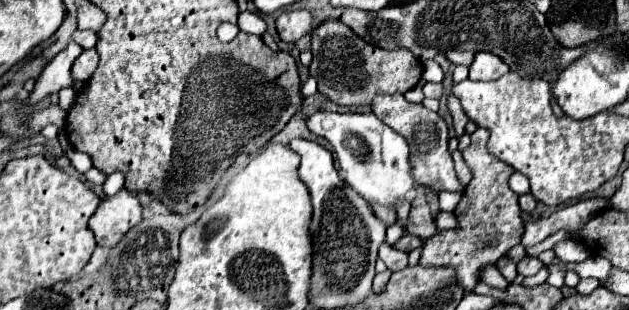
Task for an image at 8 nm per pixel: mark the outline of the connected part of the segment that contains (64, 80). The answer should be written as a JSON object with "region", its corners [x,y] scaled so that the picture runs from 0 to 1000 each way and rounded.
{"region":[[[110,139],[97,171],[91,171],[78,203],[75,216],[68,223],[65,248],[59,255],[56,268],[56,287],[49,294],[46,306],[46,332],[59,332],[65,326],[68,313],[75,306],[84,306],[84,300],[94,300],[97,287],[103,281],[116,281],[119,255],[113,248],[113,210],[116,197],[132,171],[129,145],[122,139]]]}

